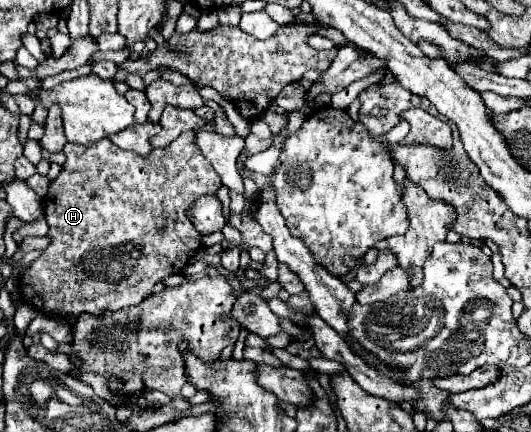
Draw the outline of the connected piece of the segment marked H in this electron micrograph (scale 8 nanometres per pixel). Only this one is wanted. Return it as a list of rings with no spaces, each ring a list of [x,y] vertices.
[[[184,132],[168,148],[154,148],[148,158],[122,150],[108,138],[92,146],[66,144],[64,154],[66,164],[60,176],[50,182],[44,200],[44,214],[50,226],[46,236],[50,244],[22,274],[20,300],[48,316],[78,316],[82,312],[102,314],[104,310],[136,306],[152,296],[156,282],[180,274],[184,262],[204,246],[202,234],[194,230],[186,212],[194,198],[214,194],[222,186],[220,176],[196,146],[194,132]]]

